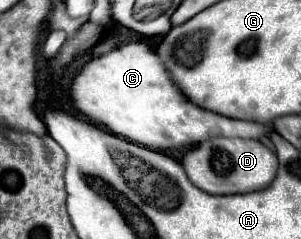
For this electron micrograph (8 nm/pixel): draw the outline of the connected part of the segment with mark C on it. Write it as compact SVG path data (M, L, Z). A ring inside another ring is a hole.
M128 43L88 61L70 81L66 95L72 107L92 123L102 125L116 137L154 151L190 147L218 135L260 139L272 131L266 125L222 119L212 111L194 107L184 95L180 95L174 83L170 83L170 75L166 75L166 69L158 63L154 51L144 43Z

